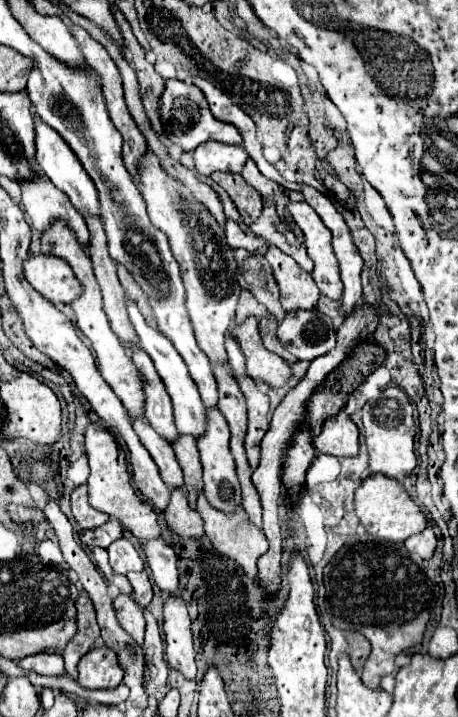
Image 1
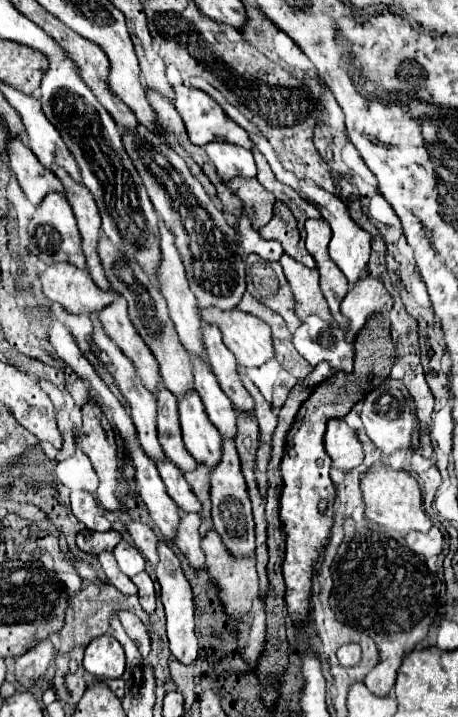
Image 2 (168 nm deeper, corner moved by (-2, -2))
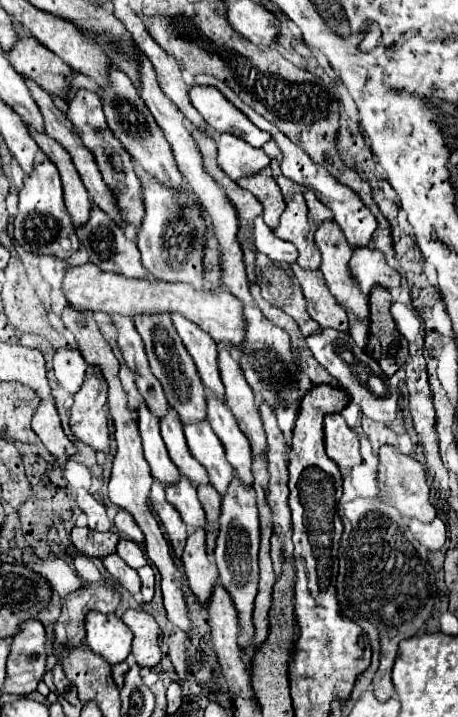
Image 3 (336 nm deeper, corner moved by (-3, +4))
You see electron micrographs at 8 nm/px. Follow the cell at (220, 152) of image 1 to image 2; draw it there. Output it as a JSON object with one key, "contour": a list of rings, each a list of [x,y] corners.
{"contour":[[[210,142],[204,146],[204,150],[224,182],[236,176],[244,178],[256,176],[256,164],[250,150],[228,142]]]}

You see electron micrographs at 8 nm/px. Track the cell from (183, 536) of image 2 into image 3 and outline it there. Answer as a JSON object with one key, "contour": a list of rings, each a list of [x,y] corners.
{"contour":[[[195,530],[187,538],[187,546],[183,552],[183,568],[189,582],[191,592],[195,594],[201,606],[207,606],[211,592],[217,584],[217,566],[207,556],[205,550],[205,530]]]}

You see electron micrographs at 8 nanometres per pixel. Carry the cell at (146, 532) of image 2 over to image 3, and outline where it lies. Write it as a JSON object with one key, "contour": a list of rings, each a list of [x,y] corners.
{"contour":[[[119,510],[119,512],[115,514],[113,522],[115,522],[115,526],[117,526],[117,530],[119,530],[121,534],[125,534],[125,536],[131,538],[131,540],[135,540],[137,544],[143,544],[143,532],[139,530],[137,522],[135,522],[125,510]]]}

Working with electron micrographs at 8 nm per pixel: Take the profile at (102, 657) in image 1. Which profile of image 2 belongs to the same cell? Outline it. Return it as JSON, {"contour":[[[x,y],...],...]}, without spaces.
{"contour":[[[110,634],[94,638],[84,652],[84,670],[102,680],[120,678],[124,672],[124,650]]]}

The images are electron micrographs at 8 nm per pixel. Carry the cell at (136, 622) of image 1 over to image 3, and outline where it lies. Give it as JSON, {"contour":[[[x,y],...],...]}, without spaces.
{"contour":[[[125,610],[121,620],[131,628],[133,632],[133,660],[137,666],[157,666],[161,660],[161,650],[157,644],[157,622],[151,614],[143,610]]]}

